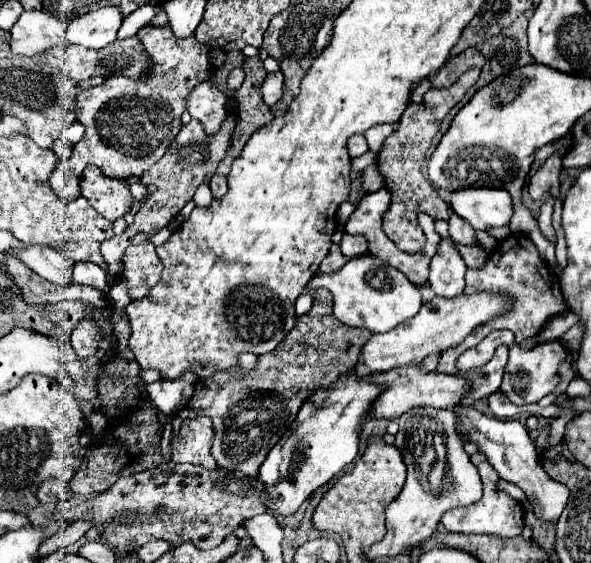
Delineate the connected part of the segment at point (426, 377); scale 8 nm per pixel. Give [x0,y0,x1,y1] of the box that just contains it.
[364,365,468,419]

